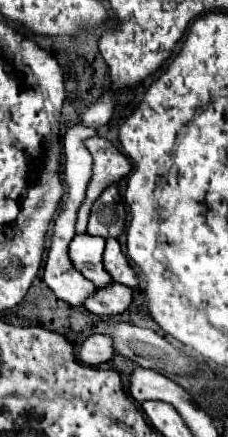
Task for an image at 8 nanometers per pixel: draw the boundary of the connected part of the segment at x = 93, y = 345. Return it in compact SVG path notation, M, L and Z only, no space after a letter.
M89 335L81 343L77 357L85 365L99 365L99 363L109 361L113 357L113 353L115 353L113 341L107 335Z

